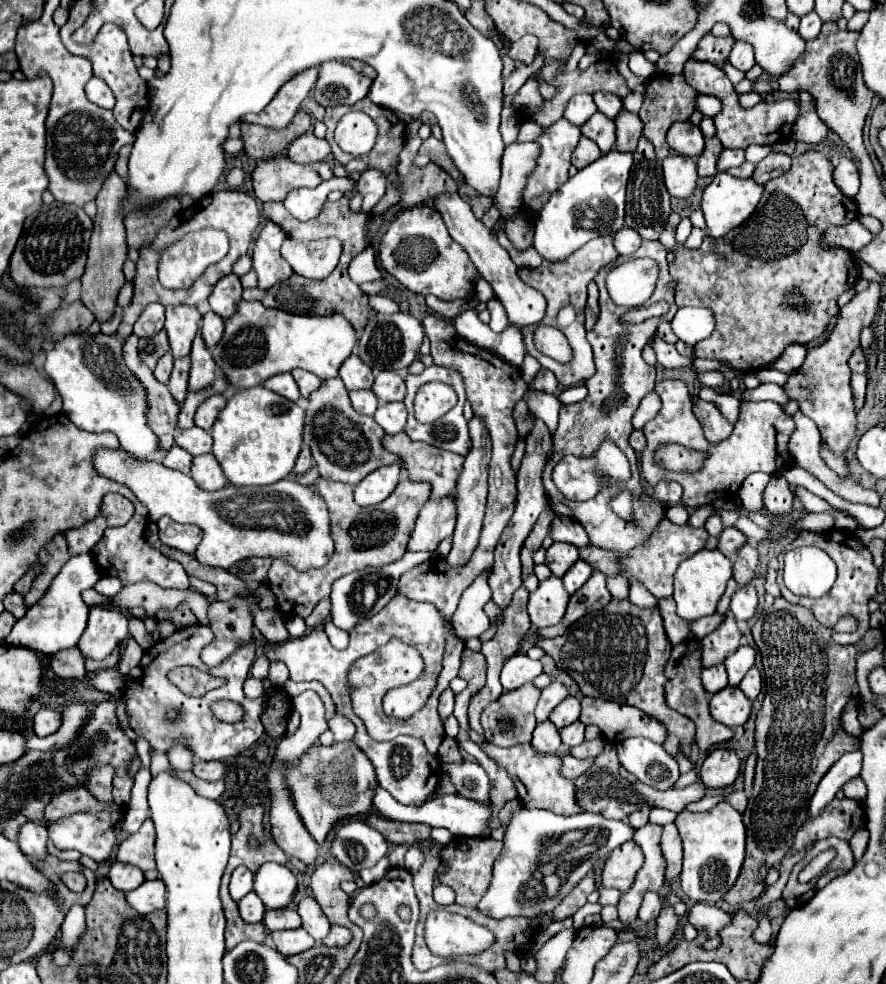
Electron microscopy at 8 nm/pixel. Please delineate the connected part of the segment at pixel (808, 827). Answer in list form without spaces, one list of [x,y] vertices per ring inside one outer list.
[[[833,799],[833,803],[823,811],[817,819],[811,819],[801,827],[797,833],[793,851],[803,849],[807,843],[813,843],[815,839],[825,839],[825,837],[839,837],[839,839],[851,839],[853,833],[857,831],[859,823],[863,825],[863,807],[859,801],[853,799]]]

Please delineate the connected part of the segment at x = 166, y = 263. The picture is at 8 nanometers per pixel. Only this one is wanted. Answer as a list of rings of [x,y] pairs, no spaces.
[[[189,233],[161,253],[159,281],[167,289],[187,289],[191,287],[191,283],[195,283],[195,279],[199,279],[199,275],[203,275],[203,271],[209,265],[221,261],[227,255],[227,251],[229,241],[225,233]]]

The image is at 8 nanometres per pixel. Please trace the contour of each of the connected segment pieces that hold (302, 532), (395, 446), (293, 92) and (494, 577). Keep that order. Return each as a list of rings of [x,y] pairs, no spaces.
[[[99,449],[95,453],[95,469],[101,475],[127,485],[149,509],[151,521],[169,515],[177,523],[203,527],[205,535],[195,553],[197,561],[203,565],[227,569],[247,557],[269,557],[281,559],[297,571],[309,571],[323,567],[335,551],[327,503],[323,503],[323,497],[307,485],[295,483],[293,479],[281,479],[263,487],[227,485],[219,491],[203,491],[191,477],[167,469],[157,461],[133,459],[131,455],[125,455],[123,449]]]
[[[397,433],[397,435],[385,435],[383,439],[383,445],[391,451],[391,453],[397,453],[403,461],[405,461],[405,469],[409,471],[409,479],[413,481],[429,481],[433,485],[433,493],[431,493],[431,499],[441,499],[445,495],[449,495],[455,485],[457,485],[457,477],[463,469],[463,457],[461,455],[455,455],[451,451],[443,451],[443,449],[437,449],[437,447],[431,447],[427,443],[417,443],[417,441],[411,441],[407,437],[407,433]]]
[[[317,69],[301,71],[289,83],[285,83],[285,87],[279,89],[279,95],[275,95],[275,99],[259,115],[245,115],[243,121],[271,127],[271,129],[287,127],[291,123],[291,119],[295,117],[297,109],[301,107],[303,99],[315,87],[317,73],[319,73]]]
[[[535,421],[535,427],[533,431],[529,433],[527,437],[527,449],[525,449],[525,455],[523,455],[523,461],[521,461],[521,469],[517,471],[517,491],[519,491],[519,497],[517,497],[517,509],[511,517],[511,521],[507,523],[497,547],[495,547],[495,563],[493,563],[493,571],[491,571],[491,577],[489,577],[489,585],[491,585],[491,591],[493,597],[491,601],[505,609],[511,599],[513,599],[513,591],[517,591],[521,587],[521,561],[519,561],[519,551],[527,539],[527,535],[531,533],[537,517],[541,515],[543,509],[547,509],[547,495],[545,495],[545,489],[543,489],[543,483],[541,483],[541,473],[545,469],[545,463],[547,463],[547,455],[551,451],[551,433],[547,429],[547,425],[543,421]]]

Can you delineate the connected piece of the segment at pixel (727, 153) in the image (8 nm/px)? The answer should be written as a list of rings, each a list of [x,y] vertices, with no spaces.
[[[723,149],[719,155],[719,171],[727,171],[729,167],[739,167],[745,161],[745,151],[743,149]]]

